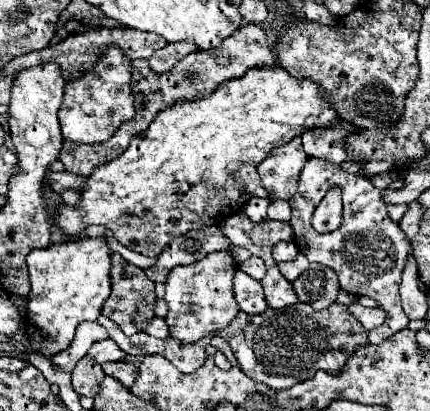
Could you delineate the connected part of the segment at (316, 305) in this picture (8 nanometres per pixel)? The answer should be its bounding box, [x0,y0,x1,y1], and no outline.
[292,263,340,311]

